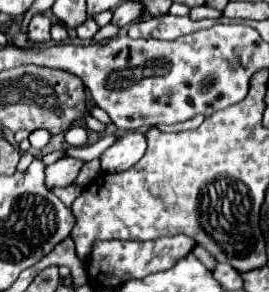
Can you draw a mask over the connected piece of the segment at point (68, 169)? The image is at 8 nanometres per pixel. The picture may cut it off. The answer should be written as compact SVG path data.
M59 159L57 163L53 163L45 169L47 187L67 187L67 185L71 185L77 179L81 167L83 167L81 159Z

